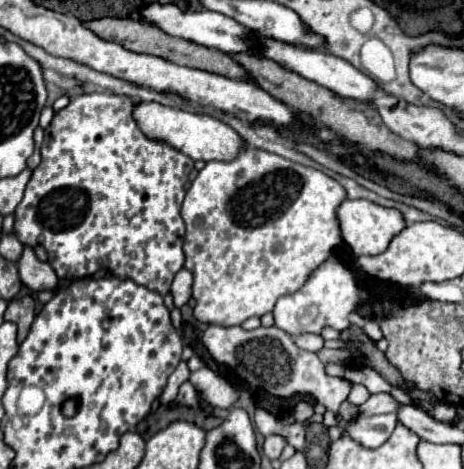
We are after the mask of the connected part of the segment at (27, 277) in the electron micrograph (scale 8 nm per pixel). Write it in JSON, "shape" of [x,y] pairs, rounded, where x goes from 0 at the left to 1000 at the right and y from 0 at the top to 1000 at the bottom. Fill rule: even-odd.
{"shape":[[[65,527],[52,531],[39,557],[39,578],[43,578],[47,603],[69,620],[95,620],[95,616],[112,625],[125,620],[125,595],[112,565],[99,557],[86,557]]]}

